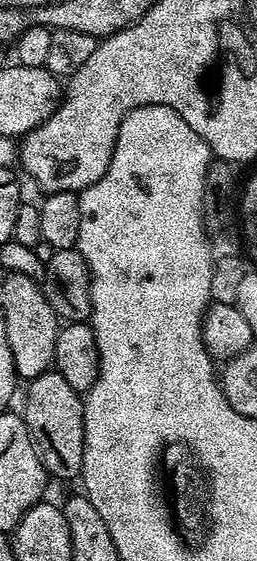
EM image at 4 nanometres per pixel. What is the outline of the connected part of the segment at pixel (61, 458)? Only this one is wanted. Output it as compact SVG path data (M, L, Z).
M48 371L26 382L27 398L23 401L21 416L27 424L31 442L39 452L48 474L55 477L78 478L83 472L83 448L85 447L84 398L61 375Z

